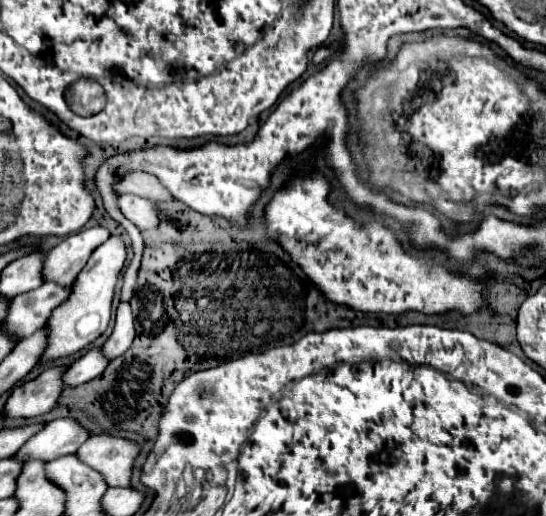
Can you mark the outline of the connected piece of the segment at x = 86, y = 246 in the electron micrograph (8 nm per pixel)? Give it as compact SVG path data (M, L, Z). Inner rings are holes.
M89 227L79 233L67 235L59 245L55 245L45 259L43 277L45 281L55 281L61 285L71 285L73 279L81 273L89 255L109 239L109 231L105 227Z

